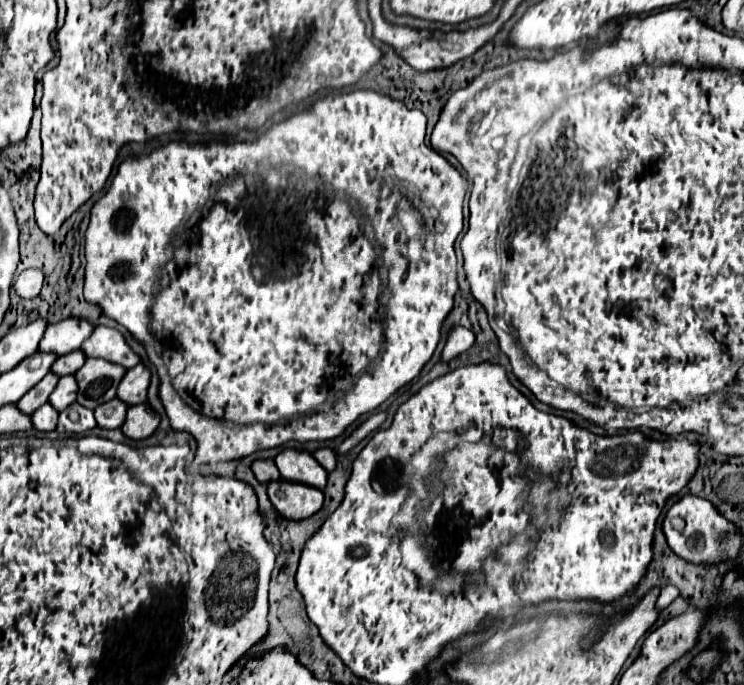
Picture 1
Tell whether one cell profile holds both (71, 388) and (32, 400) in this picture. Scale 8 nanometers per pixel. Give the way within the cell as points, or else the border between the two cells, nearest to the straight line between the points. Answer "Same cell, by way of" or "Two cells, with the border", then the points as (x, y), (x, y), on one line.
Two cells, with the border (49, 401), (49, 396), (51, 396), (53, 390), (55, 390), (56, 385), (59, 381), (59, 377)

